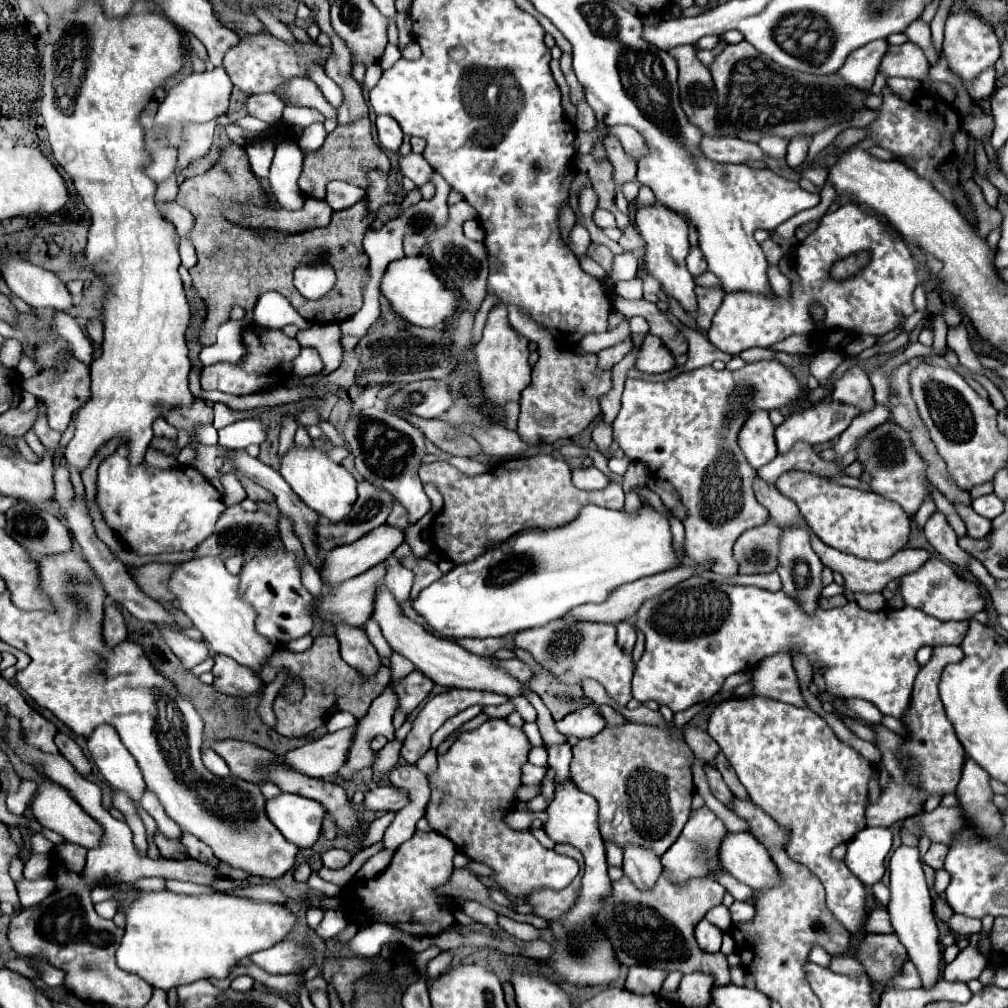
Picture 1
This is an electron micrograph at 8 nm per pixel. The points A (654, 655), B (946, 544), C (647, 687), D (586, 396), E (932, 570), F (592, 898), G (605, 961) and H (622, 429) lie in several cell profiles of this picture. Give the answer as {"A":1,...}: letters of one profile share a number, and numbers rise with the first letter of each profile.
{"A":1,"B":2,"C":1,"D":3,"E":4,"F":5,"G":5,"H":6}

